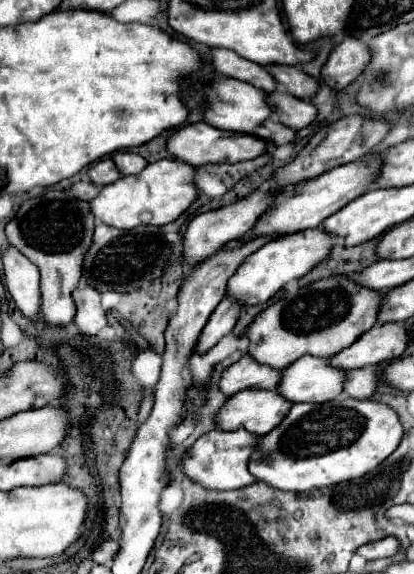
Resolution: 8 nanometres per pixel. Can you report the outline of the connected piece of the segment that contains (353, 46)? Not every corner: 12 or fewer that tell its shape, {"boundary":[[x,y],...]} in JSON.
{"boundary":[[345,37],[329,55],[323,79],[331,89],[355,81],[371,59],[367,43]]}

